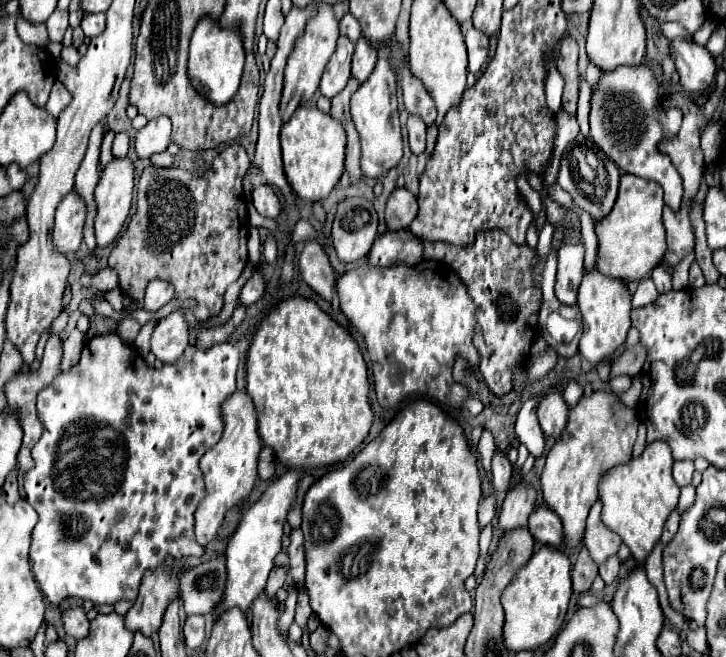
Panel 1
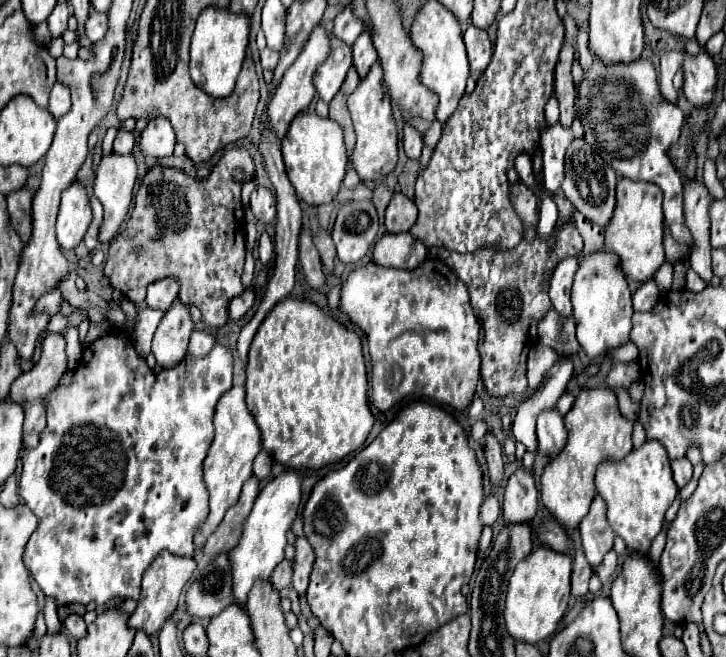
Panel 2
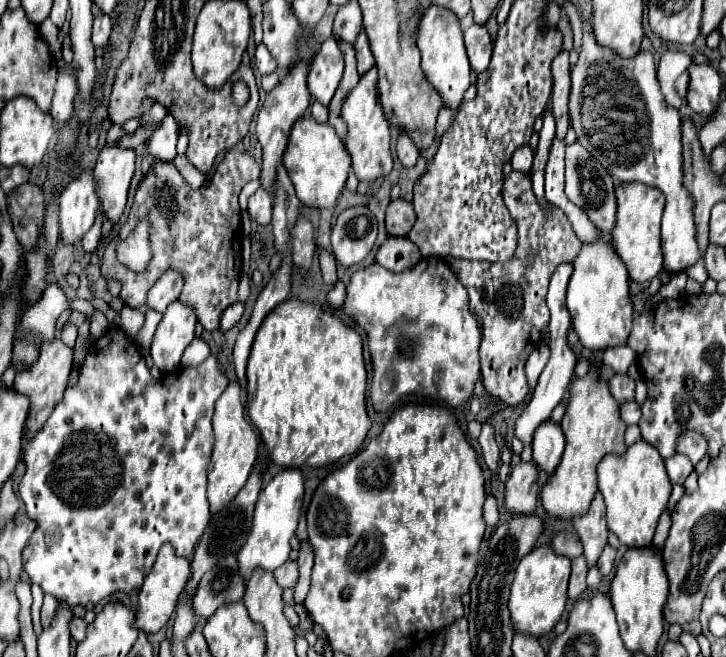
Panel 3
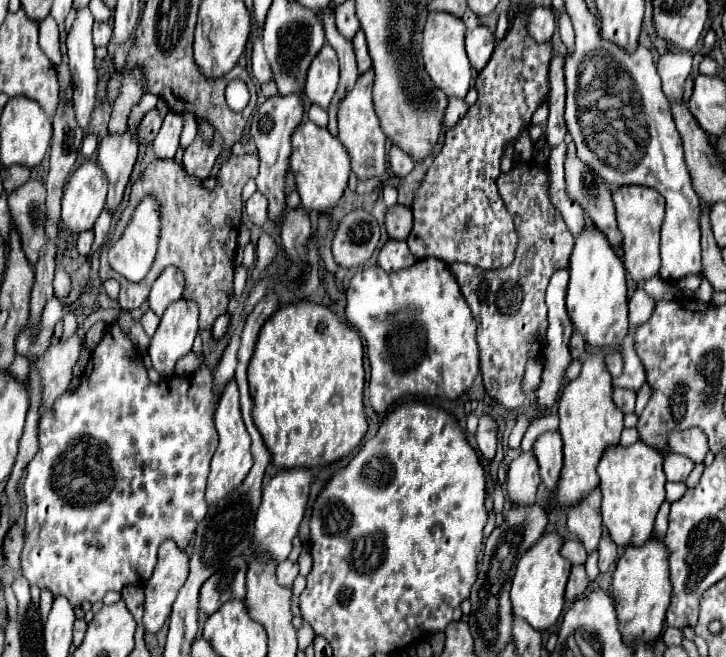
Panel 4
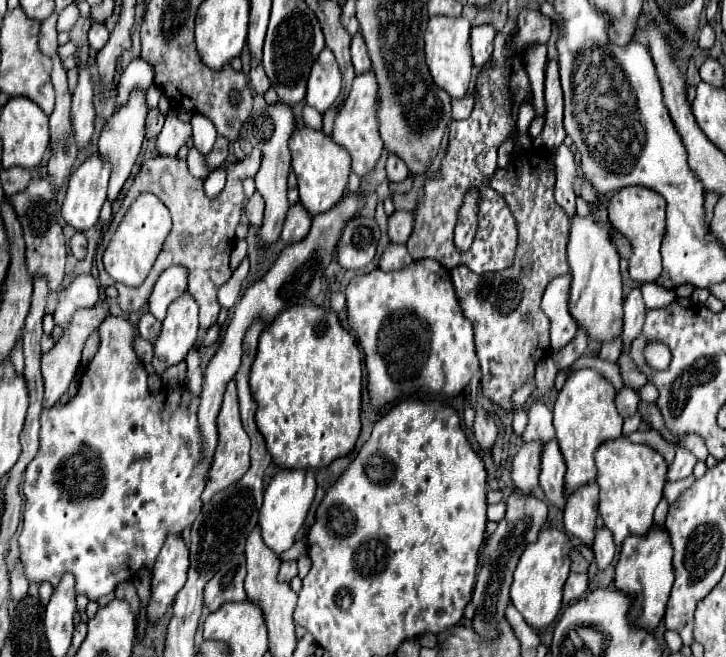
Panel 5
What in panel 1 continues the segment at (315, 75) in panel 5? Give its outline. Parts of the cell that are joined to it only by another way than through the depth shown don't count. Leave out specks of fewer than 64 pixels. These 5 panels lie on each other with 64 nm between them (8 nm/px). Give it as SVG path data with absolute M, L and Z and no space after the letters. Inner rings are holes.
M340 36L338 44L336 44L336 52L332 54L330 62L324 68L324 74L320 78L320 92L326 98L336 96L348 82L350 78L350 62L352 62L352 54L354 54L354 44Z

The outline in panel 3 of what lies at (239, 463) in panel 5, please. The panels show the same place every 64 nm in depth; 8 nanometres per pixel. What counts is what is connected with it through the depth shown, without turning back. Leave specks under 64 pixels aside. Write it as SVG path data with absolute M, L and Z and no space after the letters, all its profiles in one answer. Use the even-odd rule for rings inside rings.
M230 382L224 394L216 402L214 432L216 432L216 444L214 444L212 460L208 464L208 502L210 502L210 510L218 512L246 484L248 474L256 462L258 438L254 434L254 428L244 418L238 382Z

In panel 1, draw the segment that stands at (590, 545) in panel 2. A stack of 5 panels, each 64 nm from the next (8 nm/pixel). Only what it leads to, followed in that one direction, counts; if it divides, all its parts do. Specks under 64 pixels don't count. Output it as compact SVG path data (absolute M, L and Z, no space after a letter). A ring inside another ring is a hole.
M598 500L588 514L586 532L584 532L584 546L596 564L602 564L608 556L616 554L622 542L620 536L602 522L600 512L602 512L602 502Z

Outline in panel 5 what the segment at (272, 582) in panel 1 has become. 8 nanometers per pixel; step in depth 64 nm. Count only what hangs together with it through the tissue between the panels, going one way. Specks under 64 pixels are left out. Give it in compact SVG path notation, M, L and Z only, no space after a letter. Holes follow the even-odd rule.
M294 560L282 562L282 566L280 566L280 574L278 574L278 578L280 578L282 582L290 582L296 574L298 574L298 568L296 568L296 562L294 562Z

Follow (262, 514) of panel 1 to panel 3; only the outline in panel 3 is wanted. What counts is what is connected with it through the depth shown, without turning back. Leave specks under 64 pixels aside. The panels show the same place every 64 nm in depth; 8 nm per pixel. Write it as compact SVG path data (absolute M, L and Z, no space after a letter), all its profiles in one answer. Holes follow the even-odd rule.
M290 468L280 474L276 474L268 486L260 492L260 498L256 502L254 518L252 518L252 530L248 534L248 540L244 548L238 552L240 570L244 572L244 578L248 580L248 572L256 566L274 572L280 564L288 560L290 554L290 538L296 534L296 526L300 520L304 502L304 476L302 470Z

